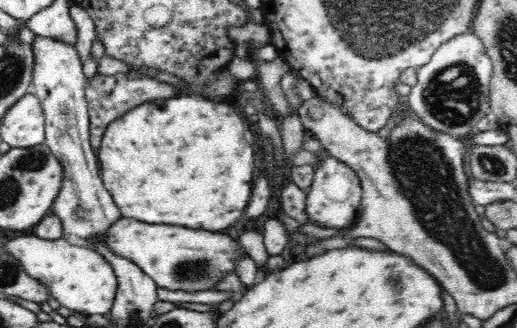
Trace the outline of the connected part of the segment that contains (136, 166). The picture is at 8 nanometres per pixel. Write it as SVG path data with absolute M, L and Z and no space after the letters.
M174 95L166 98L148 100L131 109L114 123L110 123L101 139L100 149L98 149L98 163L100 163L100 175L104 181L104 187L116 201L120 213L124 217L132 217L144 223L154 223L154 225L178 225L178 227L188 227L188 229L204 229L204 231L220 231L226 229L228 225L236 223L246 211L248 205L248 195L252 193L252 175L254 175L254 147L244 141L244 121L238 115L238 111L227 102L214 103L202 99L202 95Z

